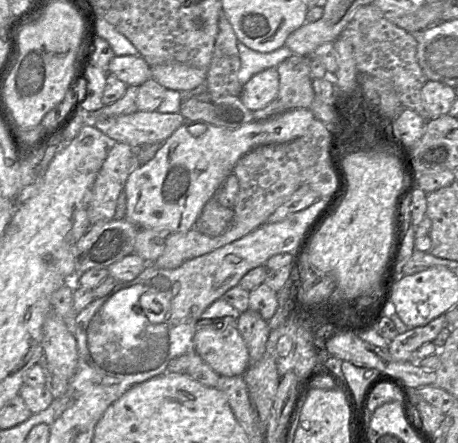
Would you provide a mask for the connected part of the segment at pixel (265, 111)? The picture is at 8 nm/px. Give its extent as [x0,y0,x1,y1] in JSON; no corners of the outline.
[253,54,314,121]

